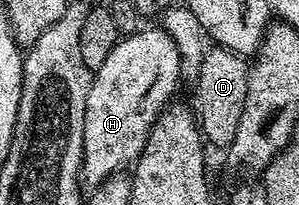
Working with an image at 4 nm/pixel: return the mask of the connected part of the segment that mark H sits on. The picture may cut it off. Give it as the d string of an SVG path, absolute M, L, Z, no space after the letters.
M141 28L137 34L121 37L102 68L94 71L90 96L86 96L84 159L80 165L85 187L98 187L110 175L123 171L127 162L135 163L160 111L173 101L172 93L181 82L179 53L167 31Z

